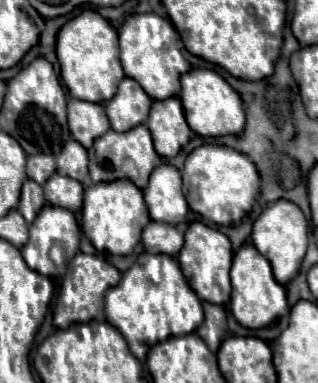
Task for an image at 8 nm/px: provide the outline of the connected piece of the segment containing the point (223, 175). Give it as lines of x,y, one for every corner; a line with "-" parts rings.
201,145
189,153
183,169
183,185
189,207
217,225
237,225
255,205
259,173
247,155
225,145

